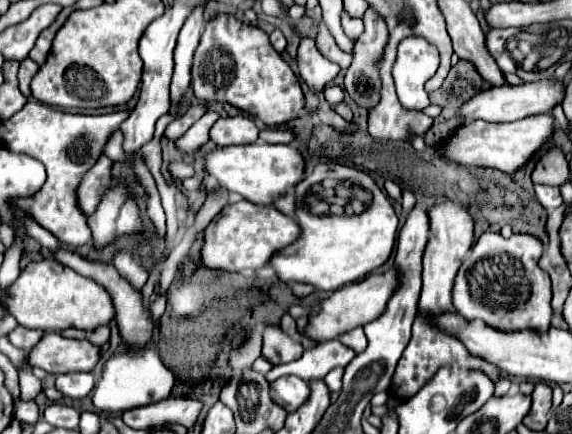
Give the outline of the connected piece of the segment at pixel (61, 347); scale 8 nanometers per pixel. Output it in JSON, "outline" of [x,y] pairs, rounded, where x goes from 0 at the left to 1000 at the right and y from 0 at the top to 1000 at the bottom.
{"outline":[[[80,765],[70,793],[52,806],[52,843],[73,848],[84,862],[115,857],[157,857],[175,829],[175,802],[154,783],[112,779],[101,765]]]}

